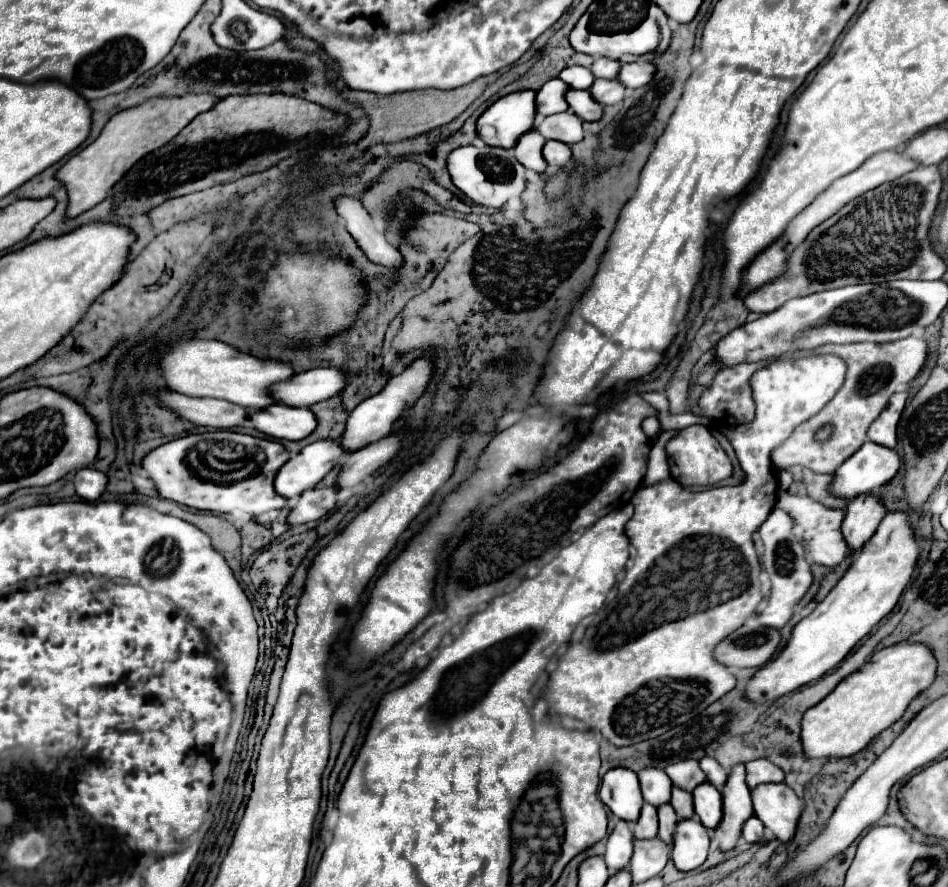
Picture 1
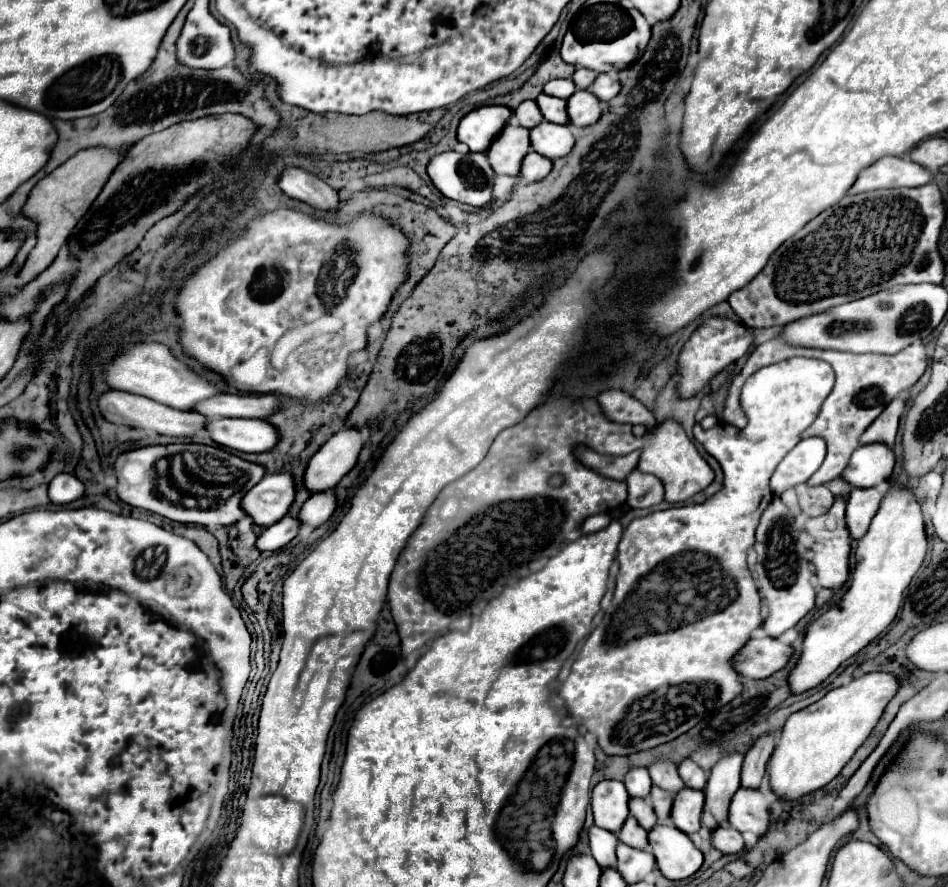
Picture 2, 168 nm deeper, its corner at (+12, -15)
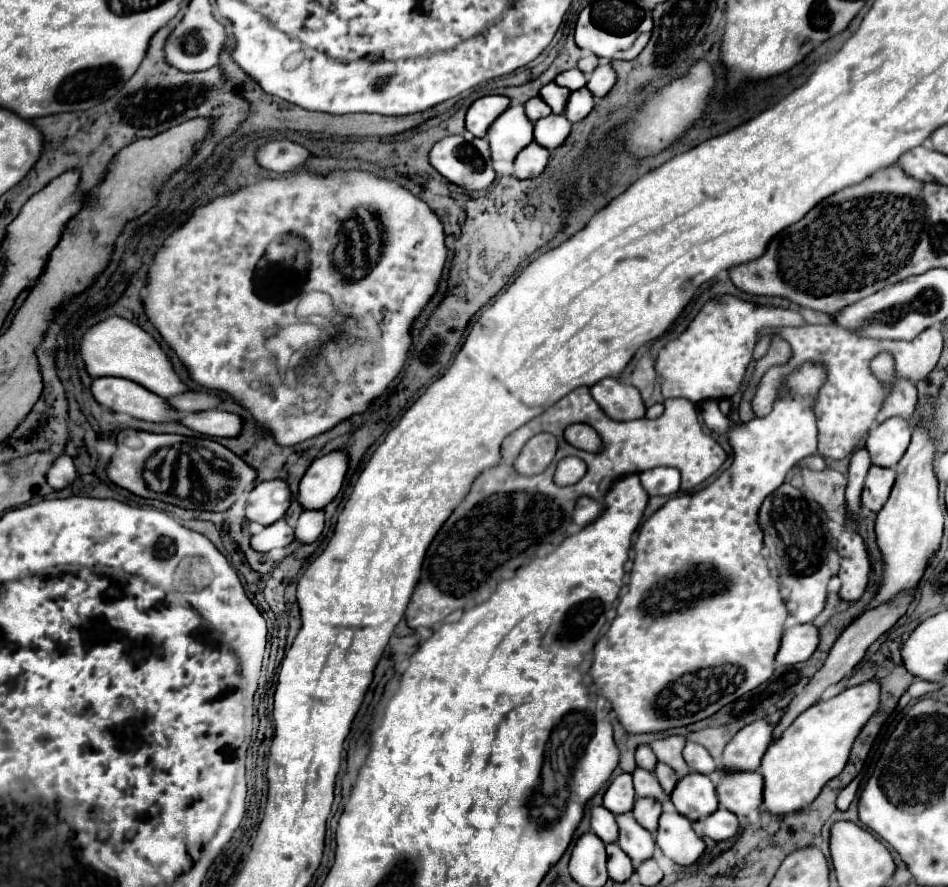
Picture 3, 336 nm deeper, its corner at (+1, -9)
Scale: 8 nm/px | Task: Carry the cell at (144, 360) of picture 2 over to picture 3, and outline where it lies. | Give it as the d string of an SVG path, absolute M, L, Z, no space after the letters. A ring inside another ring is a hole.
M107 317L91 325L79 343L79 353L91 377L103 377L103 375L125 377L143 385L145 389L153 391L163 399L187 391L187 387L173 373L173 365L157 345L157 341L149 333L145 333L139 325L123 317ZM167 387L175 387L175 389L167 389Z

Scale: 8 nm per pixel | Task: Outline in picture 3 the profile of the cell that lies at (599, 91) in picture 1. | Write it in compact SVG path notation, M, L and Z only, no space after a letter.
M583 87L583 89L573 91L573 93L569 95L567 105L565 105L565 115L567 115L567 119L569 119L571 123L575 123L575 121L585 119L585 117L591 113L593 107L595 107L593 95L591 95L591 91L589 91L587 87Z

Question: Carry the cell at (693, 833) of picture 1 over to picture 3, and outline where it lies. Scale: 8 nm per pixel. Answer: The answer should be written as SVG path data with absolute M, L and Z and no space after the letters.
M663 813L655 831L655 845L665 857L679 865L695 863L705 851L705 843L693 831L691 821L681 813Z

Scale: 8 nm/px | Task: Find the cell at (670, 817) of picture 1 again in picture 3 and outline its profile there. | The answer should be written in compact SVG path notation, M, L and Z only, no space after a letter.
M635 767L635 771L633 771L633 785L635 785L637 797L653 797L653 799L659 799L663 803L665 811L671 809L671 799L663 793L657 777L653 773L647 773L647 769Z

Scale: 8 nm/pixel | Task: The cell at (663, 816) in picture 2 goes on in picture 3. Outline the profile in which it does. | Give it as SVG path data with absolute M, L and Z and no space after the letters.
M661 761L655 765L655 777L659 779L661 787L665 793L671 793L675 789L675 783L677 783L677 775L675 771L669 767L669 765L663 765Z

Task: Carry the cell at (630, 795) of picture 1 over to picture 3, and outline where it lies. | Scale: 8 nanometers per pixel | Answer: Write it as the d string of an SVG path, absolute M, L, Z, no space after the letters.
M623 773L619 777L615 777L605 795L603 795L603 805L611 811L611 813L627 813L633 809L635 803L635 789L633 789L633 779L629 773Z

